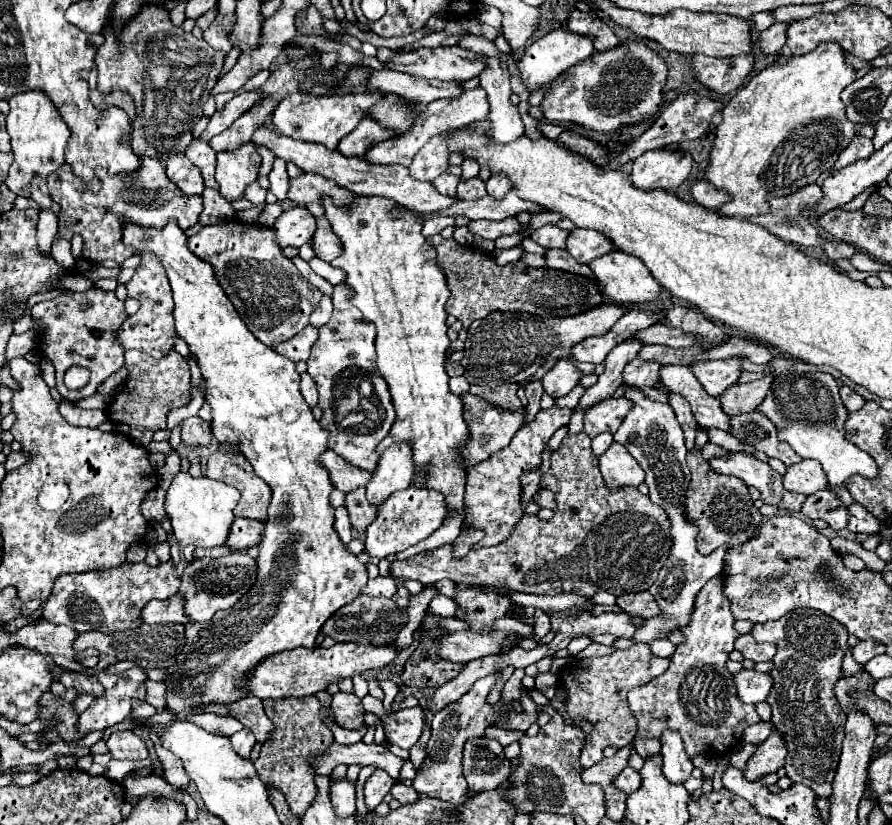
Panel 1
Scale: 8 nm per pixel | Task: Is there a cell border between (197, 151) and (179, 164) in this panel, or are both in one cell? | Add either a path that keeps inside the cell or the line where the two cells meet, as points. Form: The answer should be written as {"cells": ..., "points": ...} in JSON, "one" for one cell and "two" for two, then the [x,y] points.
{"cells":"two","points":[[185,152],[189,161],[194,163],[196,168],[199,168],[206,188]]}

